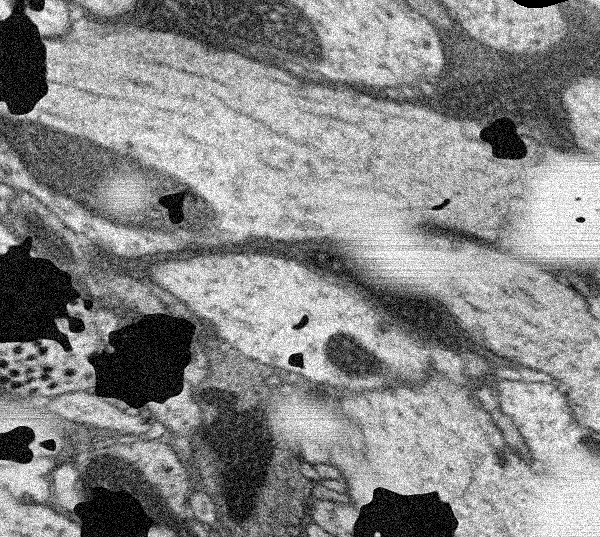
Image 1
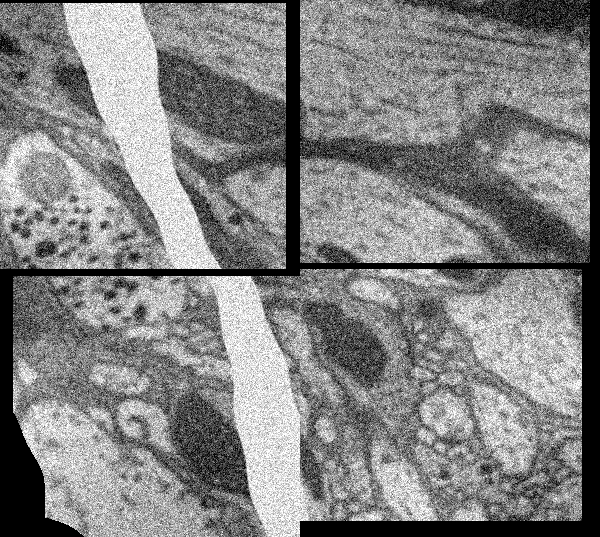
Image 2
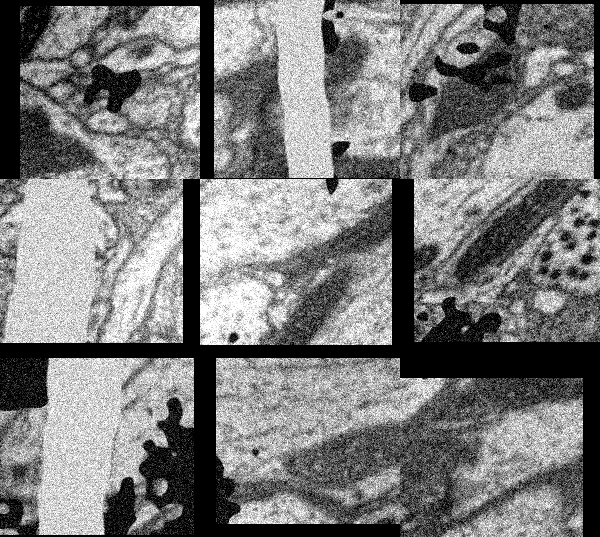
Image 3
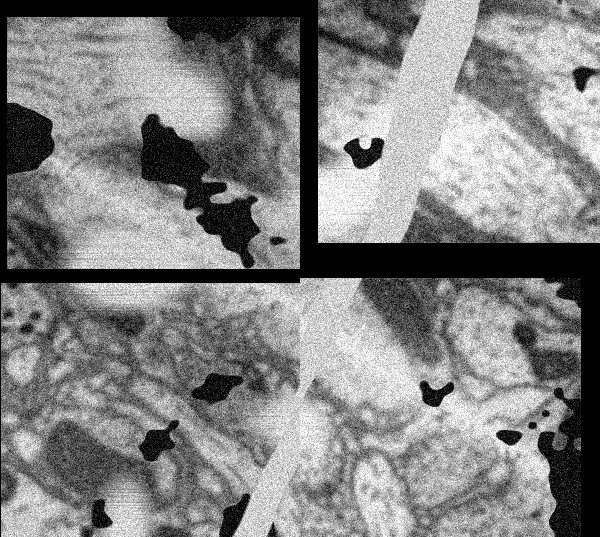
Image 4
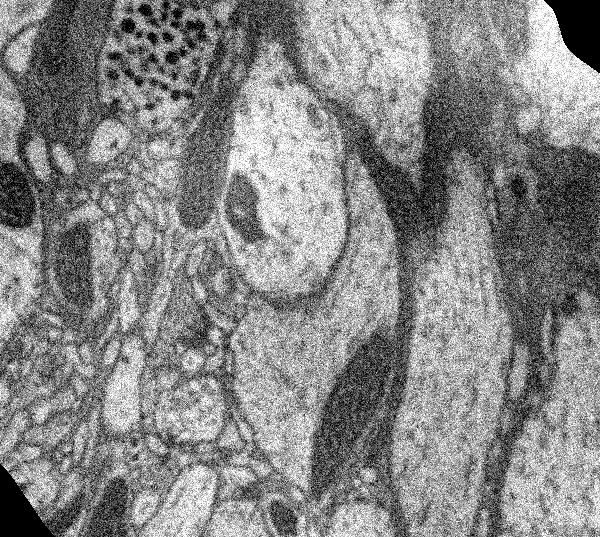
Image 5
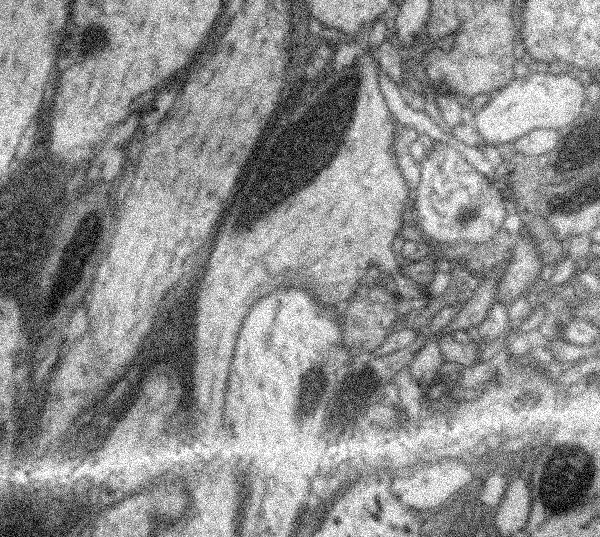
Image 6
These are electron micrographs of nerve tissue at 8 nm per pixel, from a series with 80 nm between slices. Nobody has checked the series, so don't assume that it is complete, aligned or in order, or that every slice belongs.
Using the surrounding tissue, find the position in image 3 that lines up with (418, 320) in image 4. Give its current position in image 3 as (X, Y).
(299, 319)

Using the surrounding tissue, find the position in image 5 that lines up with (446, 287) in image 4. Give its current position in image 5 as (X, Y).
(371, 479)

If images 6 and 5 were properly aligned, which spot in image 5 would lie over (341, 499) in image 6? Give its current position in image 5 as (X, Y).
(199, 80)

